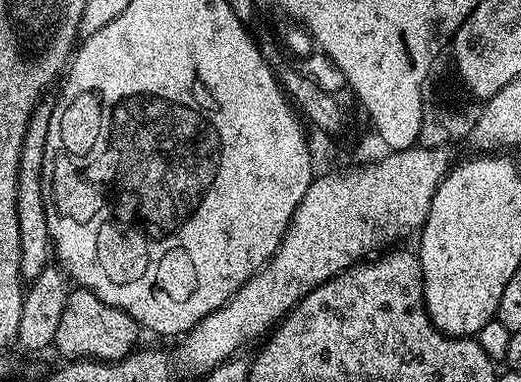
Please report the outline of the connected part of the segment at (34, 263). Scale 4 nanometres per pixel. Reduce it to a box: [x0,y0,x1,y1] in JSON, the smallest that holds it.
[16,102,53,281]

